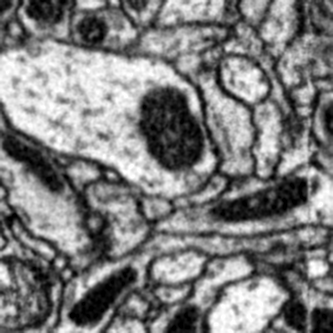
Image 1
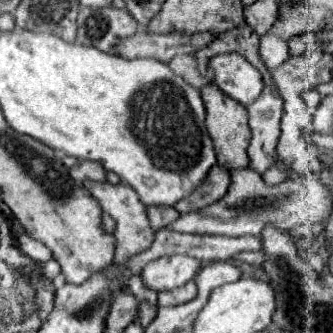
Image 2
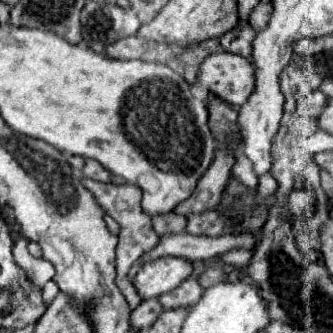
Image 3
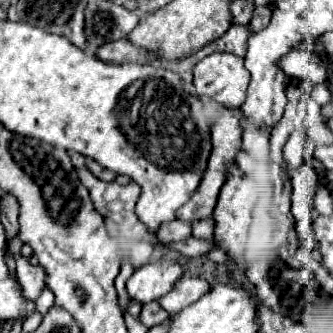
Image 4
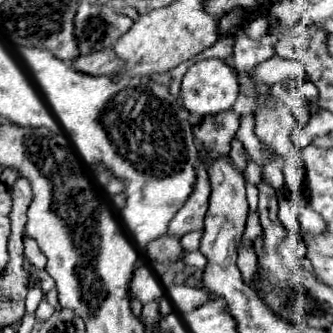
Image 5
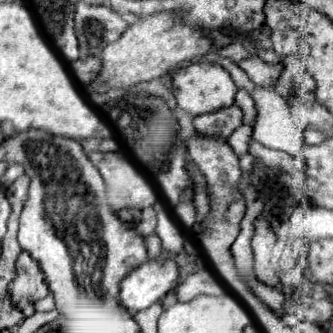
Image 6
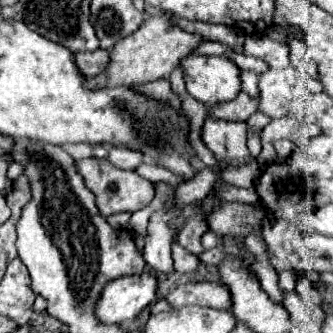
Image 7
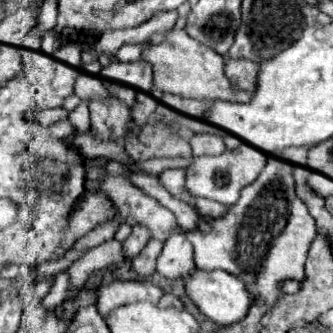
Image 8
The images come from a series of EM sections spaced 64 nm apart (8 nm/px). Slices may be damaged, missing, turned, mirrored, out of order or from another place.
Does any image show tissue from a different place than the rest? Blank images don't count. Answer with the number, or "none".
none

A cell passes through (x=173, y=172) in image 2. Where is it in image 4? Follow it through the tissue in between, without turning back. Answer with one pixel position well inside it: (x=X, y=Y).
(x=137, y=121)

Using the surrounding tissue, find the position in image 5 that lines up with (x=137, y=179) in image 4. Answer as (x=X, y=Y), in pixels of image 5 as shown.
(x=122, y=189)

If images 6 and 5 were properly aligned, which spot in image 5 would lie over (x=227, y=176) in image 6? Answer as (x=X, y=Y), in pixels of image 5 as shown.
(x=228, y=175)

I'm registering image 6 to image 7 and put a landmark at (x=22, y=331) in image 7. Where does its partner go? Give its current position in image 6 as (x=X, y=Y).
(x=30, y=326)

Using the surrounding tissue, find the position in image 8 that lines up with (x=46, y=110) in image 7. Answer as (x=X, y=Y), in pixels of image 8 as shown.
(x=282, y=120)

